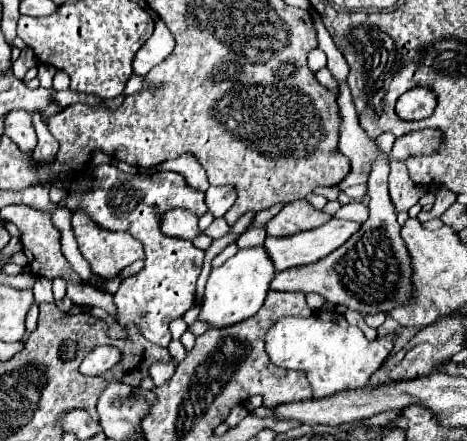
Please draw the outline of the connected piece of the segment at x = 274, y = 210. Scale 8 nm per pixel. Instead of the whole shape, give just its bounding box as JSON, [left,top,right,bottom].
[253,204,285,226]

